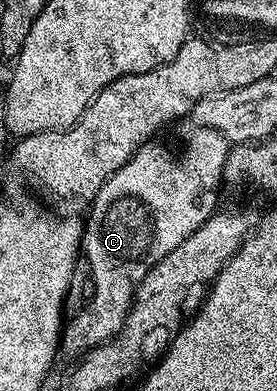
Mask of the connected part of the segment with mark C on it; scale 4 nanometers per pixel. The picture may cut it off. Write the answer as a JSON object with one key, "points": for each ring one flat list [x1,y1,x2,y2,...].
{"points":[[194,125,186,135,186,144,182,152,174,156,166,147,161,147,158,141,144,144,128,162,96,193,96,197,89,204,90,220,84,223,84,263,90,266,90,275,94,278,94,300,75,317,65,324,60,342,60,351,63,356,74,355,81,357,101,343,108,342,122,331,130,306,134,304,134,292,138,290,140,281,180,241,192,237,208,216,214,214,218,203,218,186,223,186,224,165,230,156,232,144,222,134,211,127]]}

